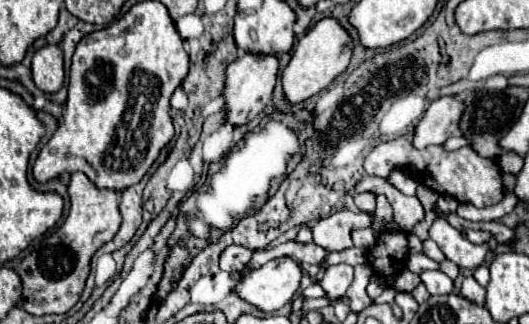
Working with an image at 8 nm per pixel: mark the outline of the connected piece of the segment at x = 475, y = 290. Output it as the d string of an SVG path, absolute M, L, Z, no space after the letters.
M466 277L464 279L462 289L460 289L460 295L466 297L468 301L476 303L476 305L484 305L484 287L480 287L474 277Z

